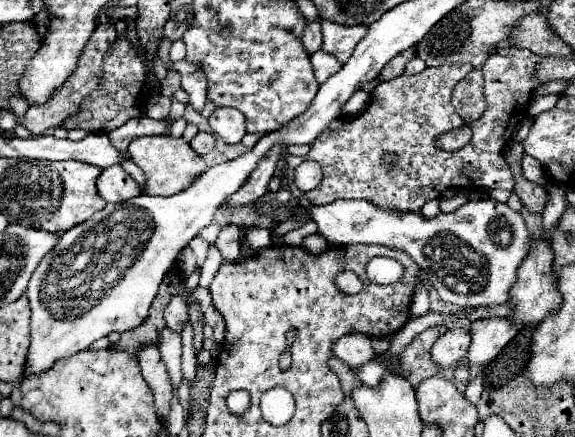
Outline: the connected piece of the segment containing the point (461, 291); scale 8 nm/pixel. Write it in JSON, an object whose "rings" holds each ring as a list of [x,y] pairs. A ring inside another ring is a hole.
{"rings":[[[490,198],[466,202],[456,212],[438,214],[432,220],[422,218],[420,212],[402,214],[362,200],[336,200],[326,206],[294,210],[296,218],[302,214],[316,222],[318,232],[332,244],[380,244],[406,252],[428,274],[438,296],[460,308],[506,304],[516,270],[530,248],[522,214]]]}

